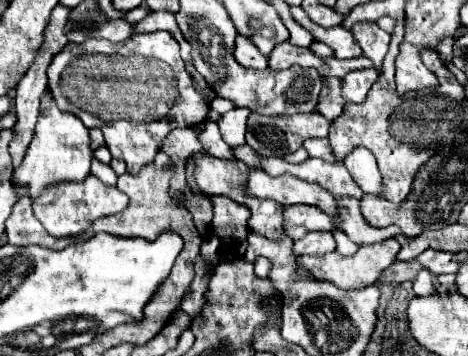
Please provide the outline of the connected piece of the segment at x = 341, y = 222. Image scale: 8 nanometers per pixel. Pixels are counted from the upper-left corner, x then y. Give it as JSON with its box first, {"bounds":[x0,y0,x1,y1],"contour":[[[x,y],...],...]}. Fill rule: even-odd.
{"bounds":[334,196,398,246],"contour":[[[336,196],[336,200],[340,200],[340,216],[336,216],[334,228],[346,232],[348,238],[352,242],[356,242],[358,246],[382,242],[382,240],[394,238],[394,234],[398,234],[396,226],[388,226],[388,228],[368,226],[364,216],[360,214],[360,202],[356,198]]]}

